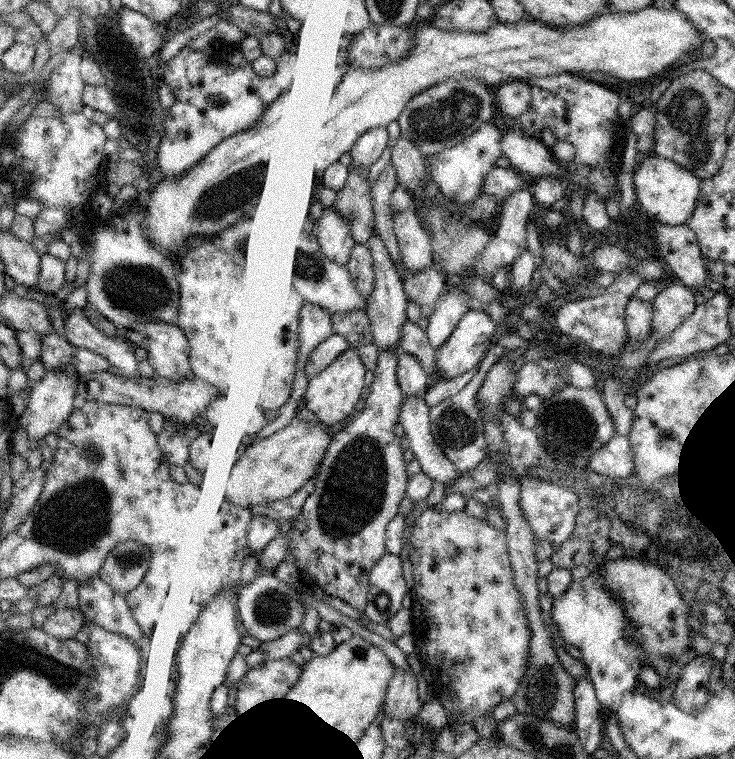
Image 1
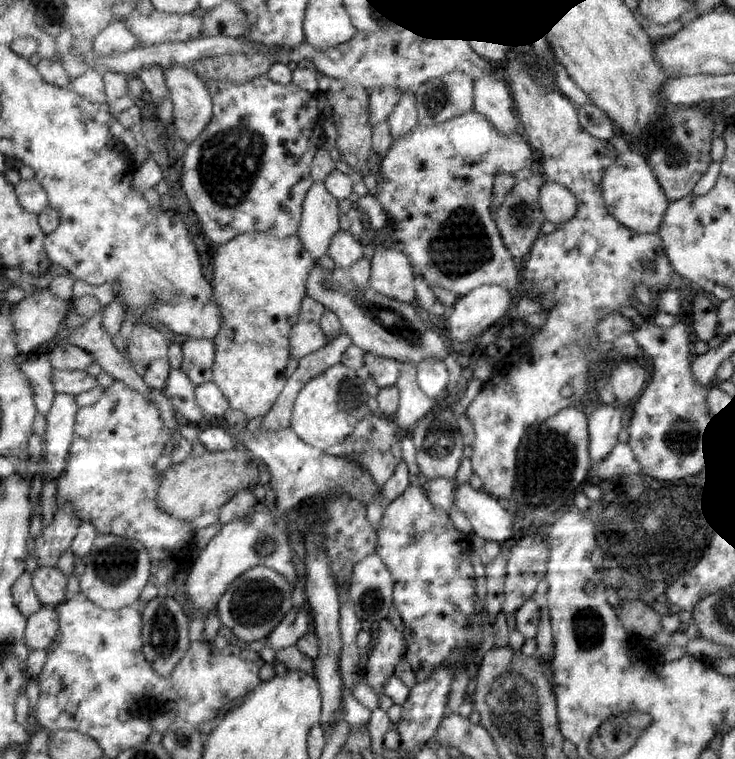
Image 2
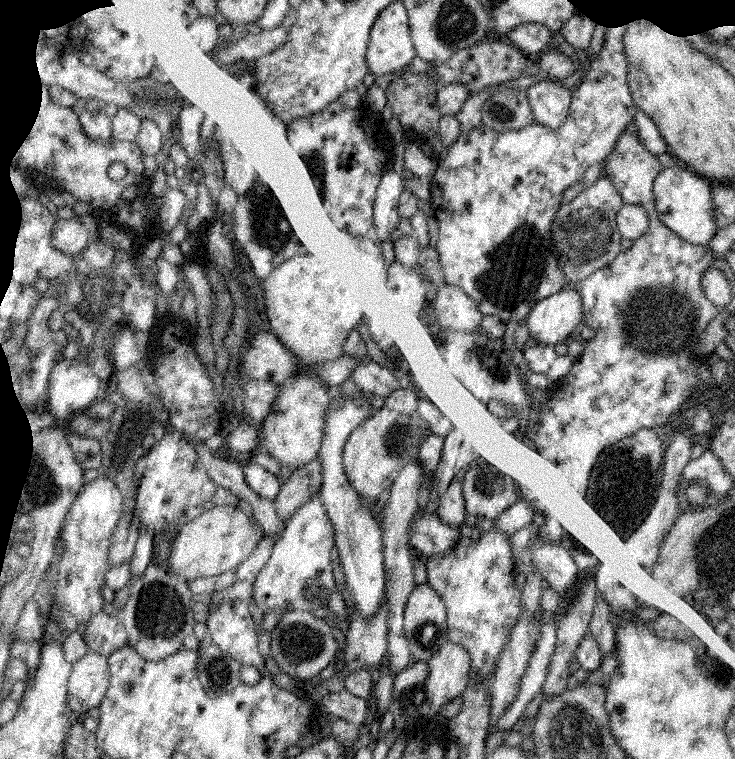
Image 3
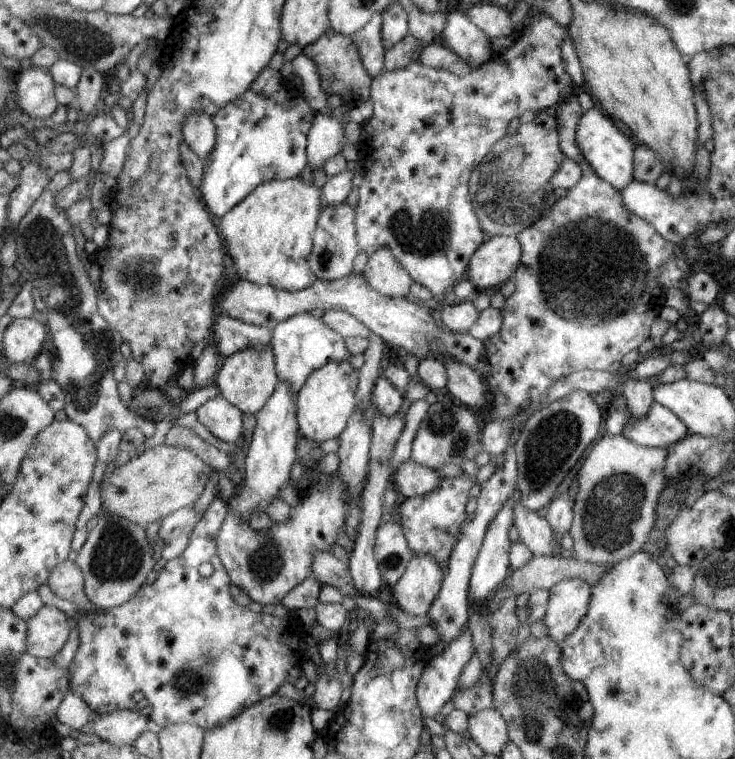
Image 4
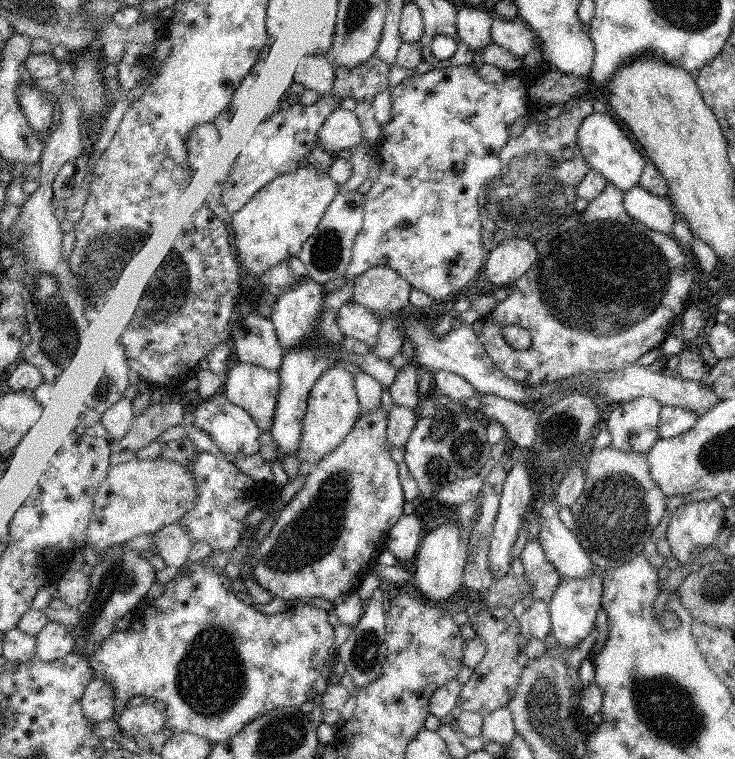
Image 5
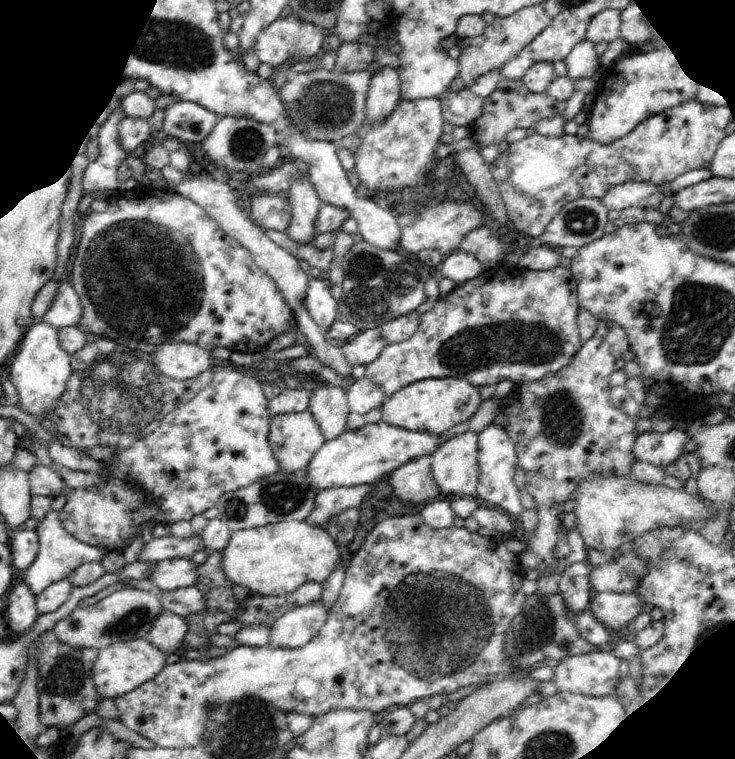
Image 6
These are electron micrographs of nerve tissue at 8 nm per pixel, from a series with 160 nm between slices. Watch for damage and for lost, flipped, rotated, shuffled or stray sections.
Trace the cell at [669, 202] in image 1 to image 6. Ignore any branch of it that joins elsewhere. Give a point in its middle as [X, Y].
[39, 371]

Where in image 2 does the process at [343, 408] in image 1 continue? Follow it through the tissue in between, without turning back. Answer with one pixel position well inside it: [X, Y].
[326, 411]

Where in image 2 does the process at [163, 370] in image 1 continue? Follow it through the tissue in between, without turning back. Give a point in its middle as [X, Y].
[199, 355]

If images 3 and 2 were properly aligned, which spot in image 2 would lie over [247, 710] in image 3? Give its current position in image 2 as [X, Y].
[200, 660]

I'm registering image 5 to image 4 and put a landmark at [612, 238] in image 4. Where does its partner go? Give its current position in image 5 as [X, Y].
[628, 248]

